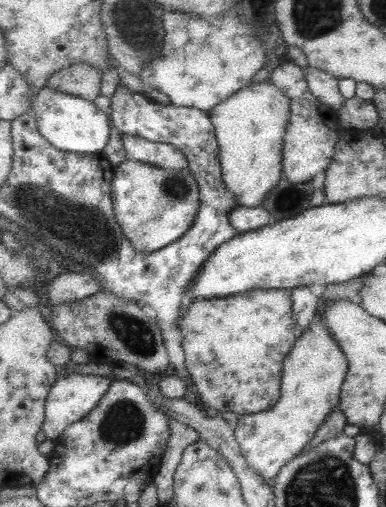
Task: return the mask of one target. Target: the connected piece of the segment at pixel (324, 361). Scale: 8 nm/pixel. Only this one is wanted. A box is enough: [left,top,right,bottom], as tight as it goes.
[235,273,370,479]

